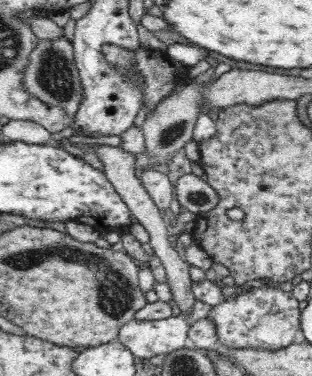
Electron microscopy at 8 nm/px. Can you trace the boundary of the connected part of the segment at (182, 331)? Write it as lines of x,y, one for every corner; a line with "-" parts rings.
197,300
189,317
186,315
170,318
140,320
134,318
119,330
117,340
127,346
134,356
152,358
156,354
167,354
172,350
184,348
189,343
188,326
198,318
204,318
212,306

